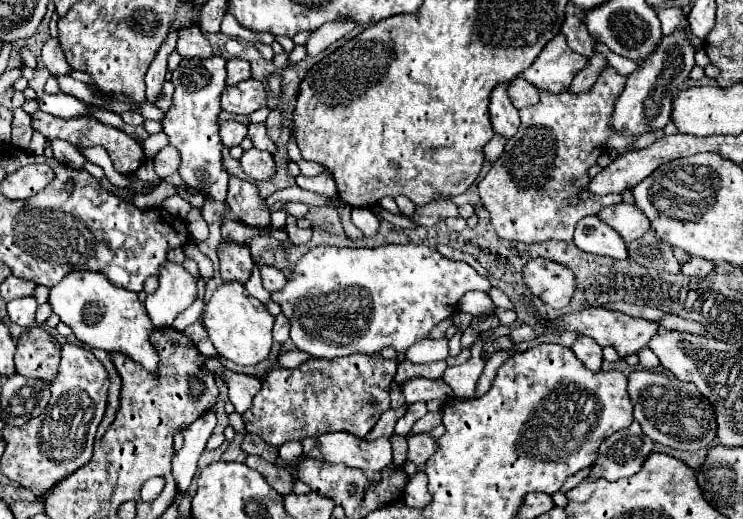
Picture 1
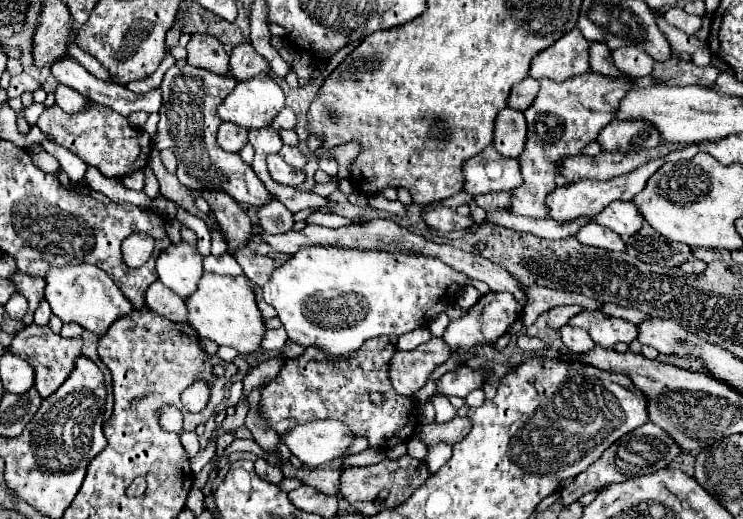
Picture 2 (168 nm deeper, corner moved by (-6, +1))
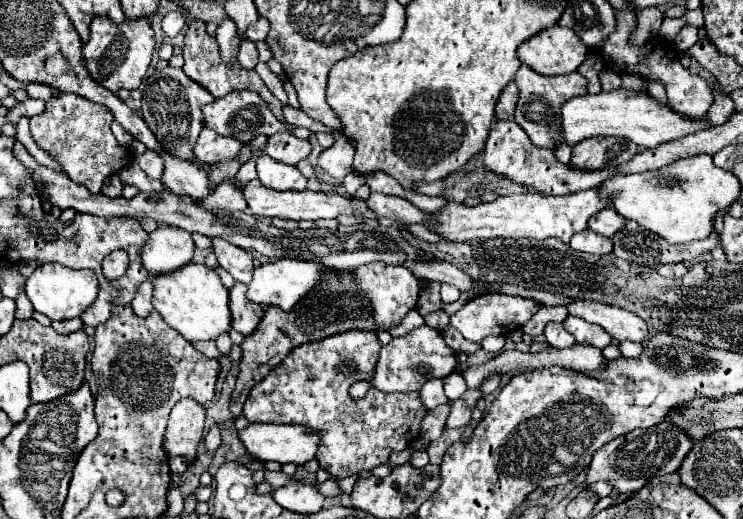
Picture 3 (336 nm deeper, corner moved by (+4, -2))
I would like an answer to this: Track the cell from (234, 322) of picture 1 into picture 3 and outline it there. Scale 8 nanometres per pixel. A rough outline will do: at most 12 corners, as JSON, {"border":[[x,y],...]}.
{"border":[[206,265],[150,275],[152,305],[188,341],[230,331],[228,289]]}

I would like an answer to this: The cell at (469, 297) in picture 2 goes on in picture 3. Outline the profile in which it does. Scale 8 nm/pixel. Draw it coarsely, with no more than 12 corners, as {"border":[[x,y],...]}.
{"border":[[442,283],[442,303],[460,299],[460,291],[448,283]]}

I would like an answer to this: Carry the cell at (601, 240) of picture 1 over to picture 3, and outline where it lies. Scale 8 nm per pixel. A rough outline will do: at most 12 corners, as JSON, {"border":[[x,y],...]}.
{"border":[[590,229],[572,237],[570,247],[584,253],[612,253],[612,239]]}

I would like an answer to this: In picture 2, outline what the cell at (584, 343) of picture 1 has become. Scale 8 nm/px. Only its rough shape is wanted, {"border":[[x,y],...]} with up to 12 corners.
{"border":[[562,326],[562,342],[572,354],[594,348],[584,328]]}

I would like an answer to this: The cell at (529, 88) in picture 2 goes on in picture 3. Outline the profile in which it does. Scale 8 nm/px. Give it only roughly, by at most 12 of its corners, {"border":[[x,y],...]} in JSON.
{"border":[[508,83],[496,103],[496,119],[512,119],[518,87]]}

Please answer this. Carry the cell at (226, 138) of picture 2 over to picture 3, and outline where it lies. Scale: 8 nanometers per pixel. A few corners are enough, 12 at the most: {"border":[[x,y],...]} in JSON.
{"border":[[202,129],[194,159],[218,163],[234,159],[242,143]]}

